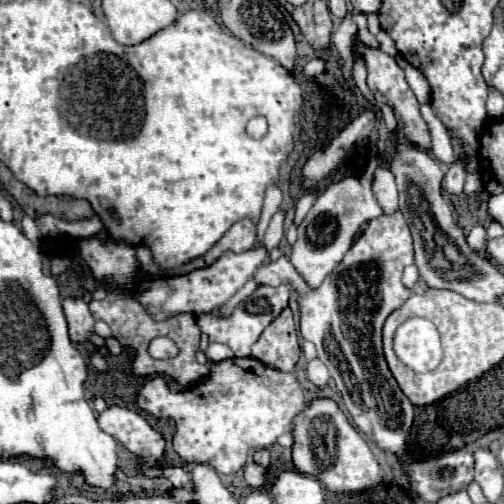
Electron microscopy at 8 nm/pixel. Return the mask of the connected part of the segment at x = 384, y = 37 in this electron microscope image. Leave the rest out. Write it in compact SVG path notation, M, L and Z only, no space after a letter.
M379 31L379 33L377 33L377 41L379 41L379 49L381 49L383 53L387 53L387 55L391 55L391 57L397 55L397 47L395 47L393 39L391 39L385 31Z

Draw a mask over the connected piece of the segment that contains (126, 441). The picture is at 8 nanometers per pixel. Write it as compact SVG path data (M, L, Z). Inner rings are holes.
M111 405L107 407L103 413L99 413L97 417L99 421L99 427L103 431L107 431L109 435L113 435L123 447L127 447L135 457L137 457L137 463L139 463L139 475L143 477L149 477L149 479L155 479L155 477L165 477L173 483L173 487L187 487L191 477L181 469L181 467L161 467L161 461L163 461L163 453L165 453L165 439L163 435L153 429L149 425L149 421L139 415L137 411L131 411L131 409L125 409L125 407L117 407L117 405Z

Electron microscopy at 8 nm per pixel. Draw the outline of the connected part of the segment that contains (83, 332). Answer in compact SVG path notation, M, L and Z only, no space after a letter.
M67 297L63 301L63 311L69 323L69 337L73 343L83 343L93 333L95 319L81 297Z

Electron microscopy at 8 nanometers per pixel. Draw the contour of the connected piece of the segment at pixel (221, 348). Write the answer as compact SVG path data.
M211 343L211 345L207 347L205 355L207 355L209 361L221 361L221 359L233 357L233 351L231 351L227 345L223 345L223 343Z

